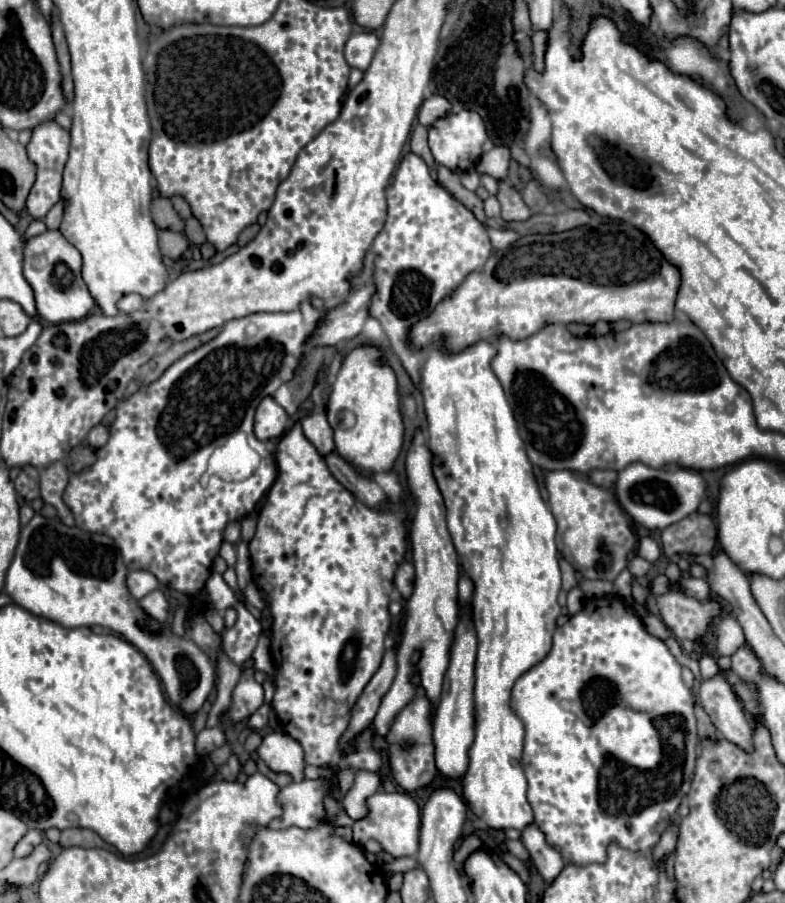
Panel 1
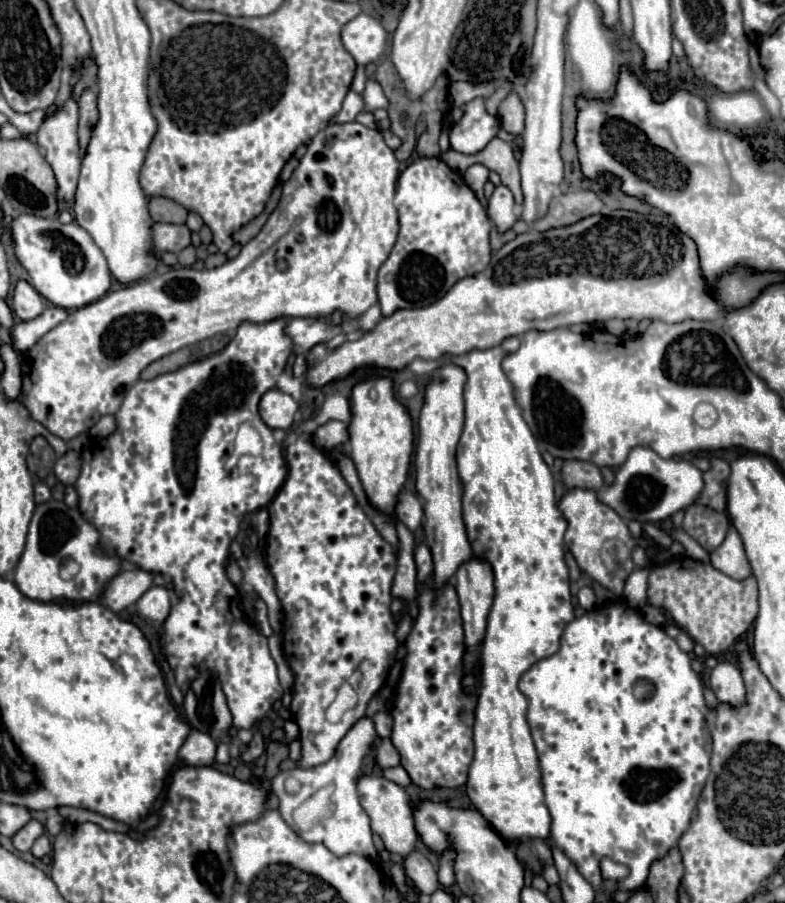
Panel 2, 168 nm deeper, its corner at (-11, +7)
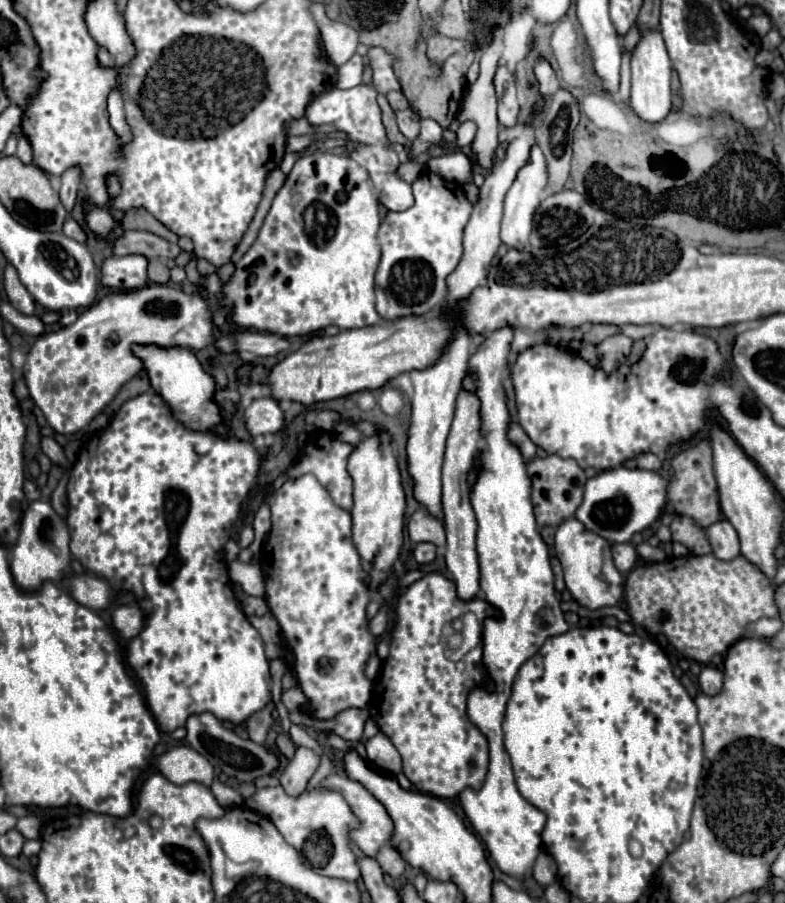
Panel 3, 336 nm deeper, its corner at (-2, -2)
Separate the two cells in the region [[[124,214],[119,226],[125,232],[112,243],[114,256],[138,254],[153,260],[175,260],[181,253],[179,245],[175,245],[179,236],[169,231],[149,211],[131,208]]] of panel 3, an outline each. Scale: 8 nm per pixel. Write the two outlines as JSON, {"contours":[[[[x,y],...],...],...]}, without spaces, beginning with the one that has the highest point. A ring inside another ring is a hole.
{"contours":[[[[131,208],[124,212],[123,219],[119,222],[119,226],[124,230],[140,230],[148,231],[148,233],[154,233],[158,237],[161,237],[170,243],[178,243],[179,236],[175,235],[157,221],[153,215],[149,214],[149,211],[142,208]]],[[[125,230],[125,232],[114,239],[112,252],[114,256],[122,257],[123,255],[145,255],[148,259],[176,259],[181,249],[176,243],[158,237],[154,233],[140,230]]]]}

